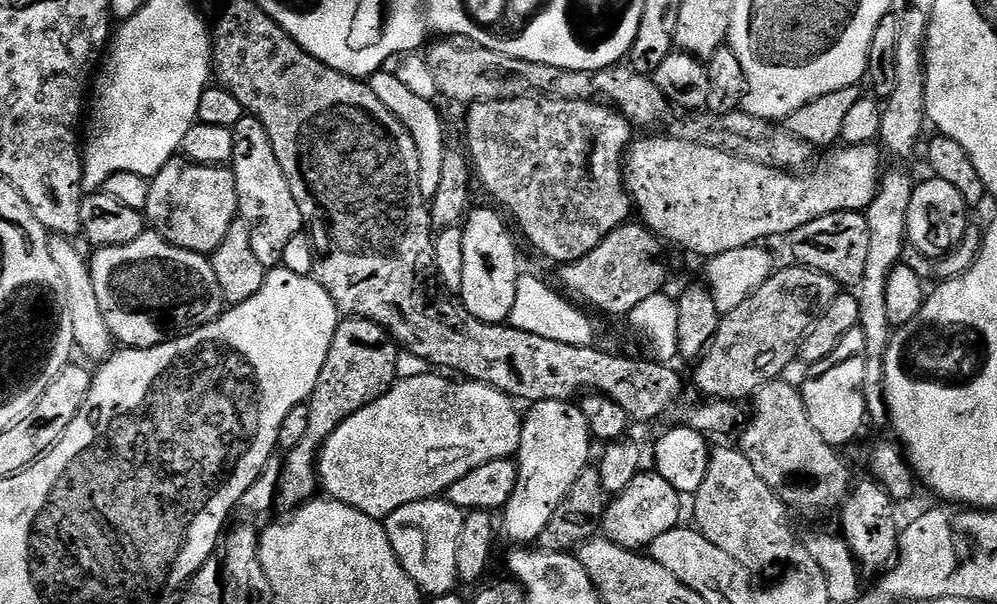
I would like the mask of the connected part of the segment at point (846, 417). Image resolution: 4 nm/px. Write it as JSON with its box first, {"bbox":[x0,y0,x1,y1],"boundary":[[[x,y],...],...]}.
{"bbox":[802,328,868,449],"boundary":[[[859,328],[850,330],[838,346],[834,346],[834,354],[822,358],[822,362],[811,365],[807,369],[809,380],[802,384],[804,394],[804,405],[806,414],[810,414],[810,423],[813,424],[814,430],[822,434],[822,438],[833,448],[843,449],[843,444],[848,444],[860,432],[860,427],[866,424],[868,411],[864,401],[864,379],[866,378],[866,338],[862,335]]]}

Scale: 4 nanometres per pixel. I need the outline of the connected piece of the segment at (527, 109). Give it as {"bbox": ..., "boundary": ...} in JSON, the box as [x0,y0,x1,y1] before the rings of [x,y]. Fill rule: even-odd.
{"bbox":[467,94,634,266],"boundary":[[[533,94],[530,96],[519,96],[518,98],[514,98],[513,100],[480,100],[477,104],[471,105],[467,109],[468,112],[468,146],[472,150],[470,151],[470,160],[474,165],[475,175],[478,177],[479,183],[480,180],[484,183],[484,188],[489,192],[490,195],[493,196],[494,199],[497,200],[495,203],[499,205],[501,209],[509,208],[512,211],[512,216],[516,219],[515,227],[519,229],[521,228],[524,231],[524,236],[529,240],[530,243],[533,244],[534,247],[538,248],[548,259],[557,260],[557,265],[563,266],[566,264],[574,263],[576,260],[581,259],[584,255],[590,254],[592,250],[600,242],[602,242],[605,235],[610,233],[610,231],[614,231],[615,228],[620,225],[624,225],[629,223],[630,217],[628,215],[633,215],[634,205],[632,203],[632,197],[629,196],[627,188],[624,186],[624,157],[628,154],[628,146],[632,143],[634,139],[634,126],[631,122],[628,121],[627,117],[623,116],[617,108],[612,107],[611,103],[608,102],[597,102],[596,100],[559,100],[557,96],[549,96],[547,94]]]}

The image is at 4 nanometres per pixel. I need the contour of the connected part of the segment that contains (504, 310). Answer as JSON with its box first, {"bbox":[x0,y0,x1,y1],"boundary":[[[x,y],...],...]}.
{"bbox":[458,207,522,324],"boundary":[[[495,207],[475,208],[467,213],[462,224],[462,286],[458,299],[464,303],[467,315],[487,324],[503,324],[514,309],[516,287],[522,275],[520,256],[516,253],[513,229],[504,225],[501,213]]]}

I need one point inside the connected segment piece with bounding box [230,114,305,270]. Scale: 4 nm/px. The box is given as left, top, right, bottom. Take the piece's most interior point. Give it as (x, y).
(264, 199)

